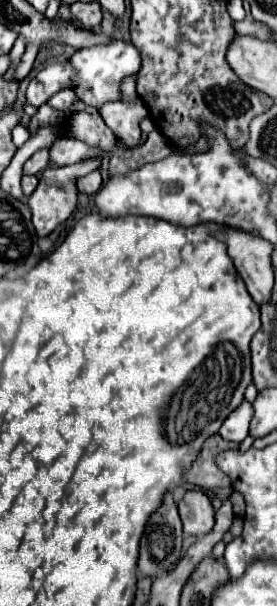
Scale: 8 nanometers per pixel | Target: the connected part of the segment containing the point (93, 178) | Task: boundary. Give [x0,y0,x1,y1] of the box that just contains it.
[77,170,101,196]

